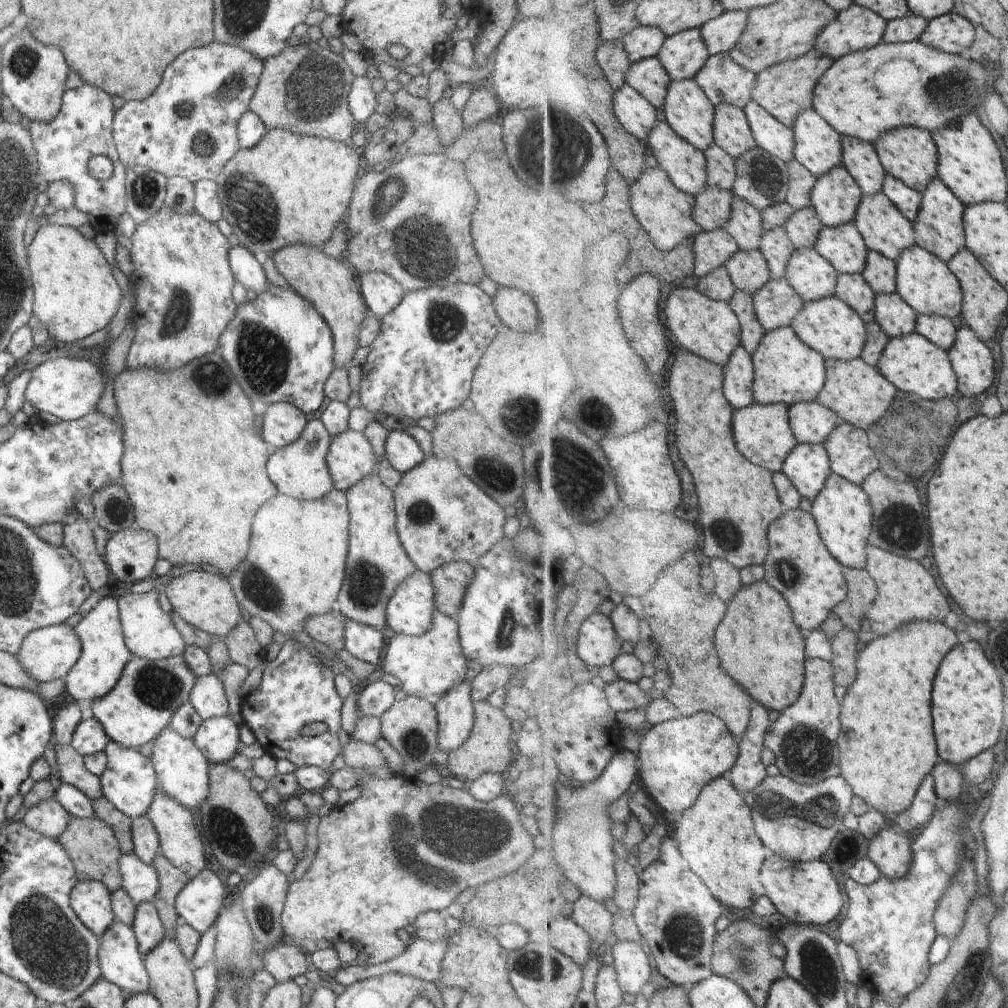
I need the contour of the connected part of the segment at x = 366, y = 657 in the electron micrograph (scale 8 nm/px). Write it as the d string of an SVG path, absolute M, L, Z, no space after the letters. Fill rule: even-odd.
M347 619L345 622L345 650L354 658L370 662L375 666L384 648L384 633L377 628Z

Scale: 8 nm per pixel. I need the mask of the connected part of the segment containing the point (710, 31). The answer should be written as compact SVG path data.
M726 11L718 19L707 22L702 30L704 40L712 55L730 53L734 50L749 25L749 11Z

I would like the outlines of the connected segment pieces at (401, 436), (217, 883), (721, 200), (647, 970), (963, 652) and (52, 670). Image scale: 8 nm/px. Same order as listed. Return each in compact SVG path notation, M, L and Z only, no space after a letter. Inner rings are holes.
M405 430L390 431L385 440L385 457L401 475L426 458L419 442Z
M204 869L191 878L175 898L175 909L183 922L201 935L219 918L226 904L225 884L214 871Z
M708 186L706 191L696 197L699 202L694 212L696 222L700 224L705 231L715 231L726 228L733 215L736 194L733 191L727 191L723 188Z
M620 941L612 952L622 988L636 997L642 994L654 974L653 957L647 946L636 941Z
M968 641L954 647L940 668L934 692L934 716L942 761L961 767L990 749L999 749L1006 735L1006 691L996 666L986 656L980 641Z
M54 625L29 632L20 645L16 656L22 668L38 683L50 680L64 679L68 671L76 664L81 653L79 636L73 628Z

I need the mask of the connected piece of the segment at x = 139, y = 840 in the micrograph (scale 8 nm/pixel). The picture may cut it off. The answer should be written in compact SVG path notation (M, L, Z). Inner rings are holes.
M146 815L132 819L132 842L136 856L151 865L155 856L161 852L159 834Z

